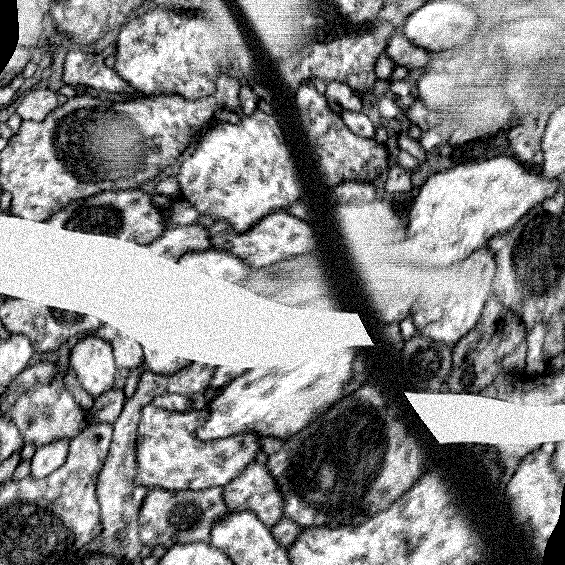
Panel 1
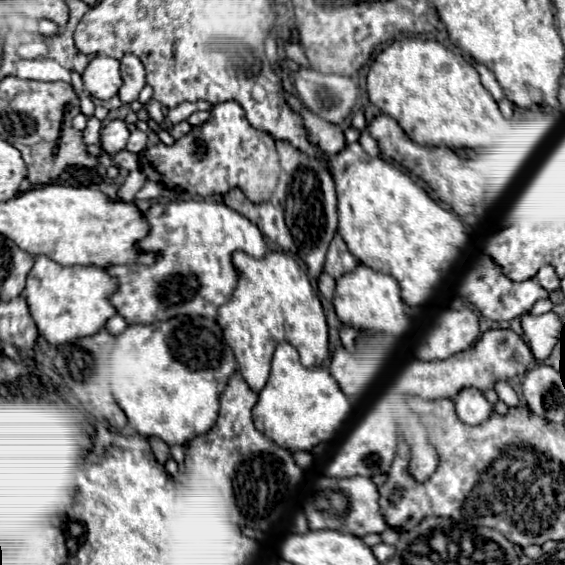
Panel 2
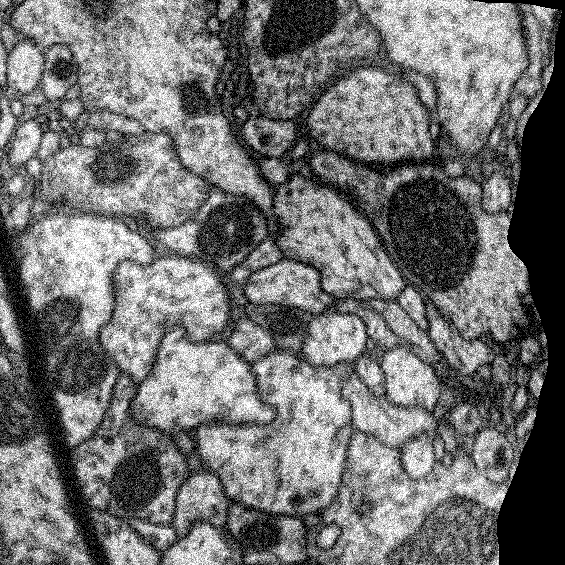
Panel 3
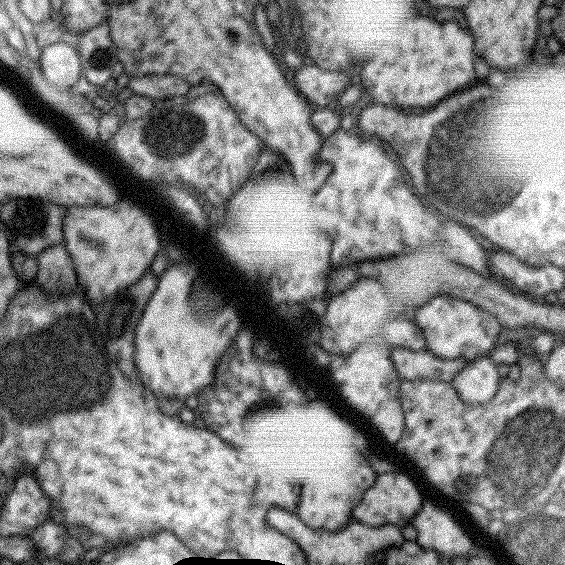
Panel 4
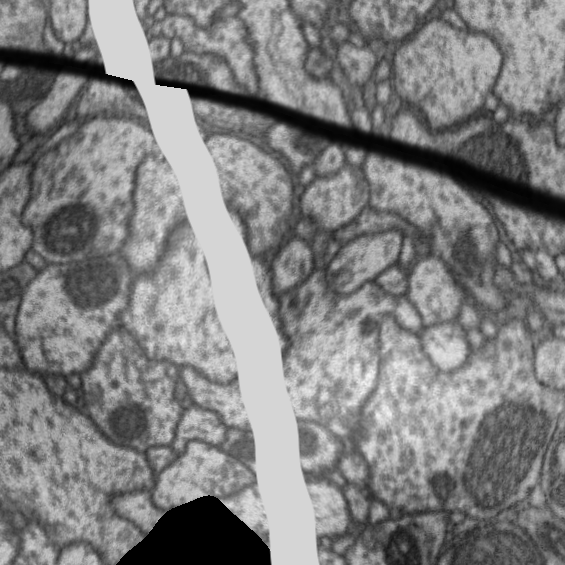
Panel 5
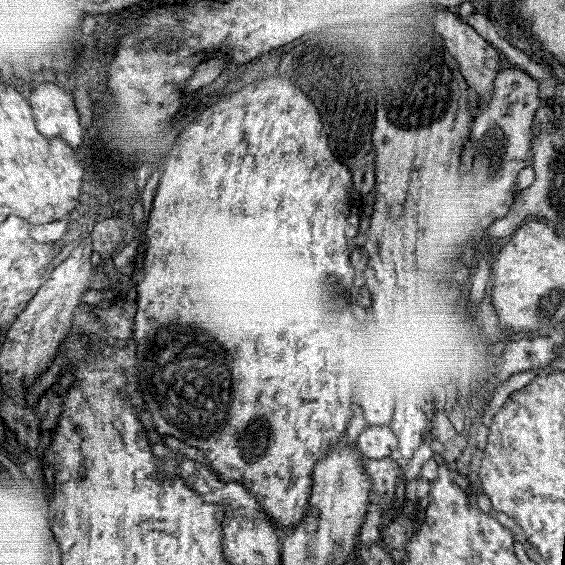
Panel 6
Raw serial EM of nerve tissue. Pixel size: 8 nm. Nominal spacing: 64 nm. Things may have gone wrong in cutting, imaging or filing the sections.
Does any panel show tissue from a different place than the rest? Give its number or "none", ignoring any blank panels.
6

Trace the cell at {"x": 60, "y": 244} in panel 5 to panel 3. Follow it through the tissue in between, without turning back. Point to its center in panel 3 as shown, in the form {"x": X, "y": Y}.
{"x": 63, "y": 296}

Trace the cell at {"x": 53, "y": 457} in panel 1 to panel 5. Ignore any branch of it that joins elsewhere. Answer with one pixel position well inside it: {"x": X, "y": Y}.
{"x": 447, "y": 346}

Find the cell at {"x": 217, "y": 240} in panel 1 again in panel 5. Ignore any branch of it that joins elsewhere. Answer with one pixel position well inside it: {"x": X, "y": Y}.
{"x": 337, "y": 202}

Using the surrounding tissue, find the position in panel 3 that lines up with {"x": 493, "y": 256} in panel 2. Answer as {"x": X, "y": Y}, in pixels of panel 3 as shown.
{"x": 449, "y": 309}

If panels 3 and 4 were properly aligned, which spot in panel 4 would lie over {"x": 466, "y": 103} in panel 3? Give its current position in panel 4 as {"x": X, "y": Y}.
{"x": 498, "y": 24}

